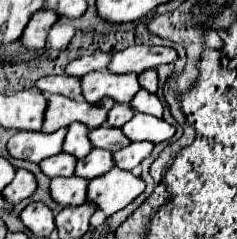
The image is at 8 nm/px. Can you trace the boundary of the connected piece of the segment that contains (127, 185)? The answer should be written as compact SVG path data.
M113 168L111 172L95 178L87 186L87 200L97 204L107 216L125 208L145 190L141 176L135 176L131 170Z

